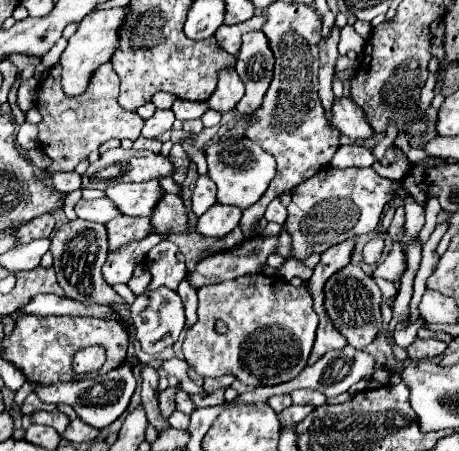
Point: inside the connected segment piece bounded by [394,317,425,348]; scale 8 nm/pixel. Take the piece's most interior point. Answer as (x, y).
(404, 338)

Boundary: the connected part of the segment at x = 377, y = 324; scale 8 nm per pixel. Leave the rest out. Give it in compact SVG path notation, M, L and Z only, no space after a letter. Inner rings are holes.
M348 264L346 268L338 270L330 280L324 284L324 308L334 324L334 328L346 336L348 346L364 350L380 332L382 328L382 318L380 318L380 304L382 304L382 294L380 288L376 286L374 278L366 274L360 266Z

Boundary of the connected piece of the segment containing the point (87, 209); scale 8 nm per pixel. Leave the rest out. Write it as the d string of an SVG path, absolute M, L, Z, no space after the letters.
M80 198L80 202L76 204L76 214L78 214L78 218L106 224L106 220L110 222L120 212L106 198L100 198L100 200L84 200L84 198Z

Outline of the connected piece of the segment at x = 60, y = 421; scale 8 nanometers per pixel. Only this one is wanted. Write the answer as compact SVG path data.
M38 410L38 412L32 414L32 422L34 422L34 424L46 424L46 426L52 426L52 428L56 428L58 434L62 434L62 432L66 430L70 418L68 418L66 414L62 414L62 412L58 412L58 410L54 410L54 412Z

